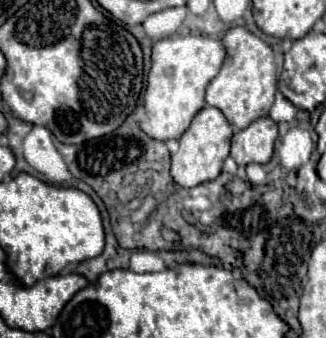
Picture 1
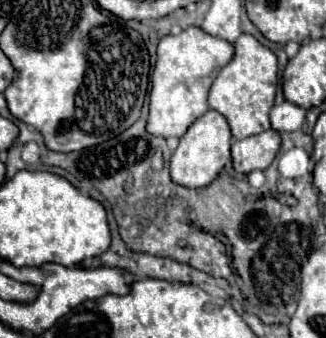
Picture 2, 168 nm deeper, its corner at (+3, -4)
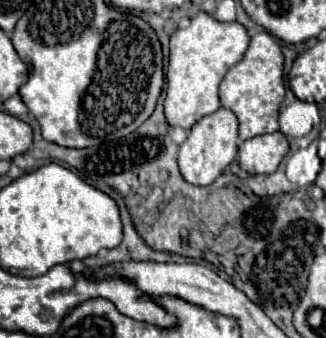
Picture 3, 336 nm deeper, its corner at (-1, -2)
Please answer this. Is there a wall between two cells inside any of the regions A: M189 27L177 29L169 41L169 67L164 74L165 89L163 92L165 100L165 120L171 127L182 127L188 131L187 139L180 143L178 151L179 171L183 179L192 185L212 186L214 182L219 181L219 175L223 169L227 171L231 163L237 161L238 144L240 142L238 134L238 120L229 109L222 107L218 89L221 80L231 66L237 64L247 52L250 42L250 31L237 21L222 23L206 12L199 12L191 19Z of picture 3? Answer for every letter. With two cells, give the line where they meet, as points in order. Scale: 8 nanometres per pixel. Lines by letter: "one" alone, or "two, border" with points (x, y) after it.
A: two, border (221, 107), (202, 116), (187, 130)

